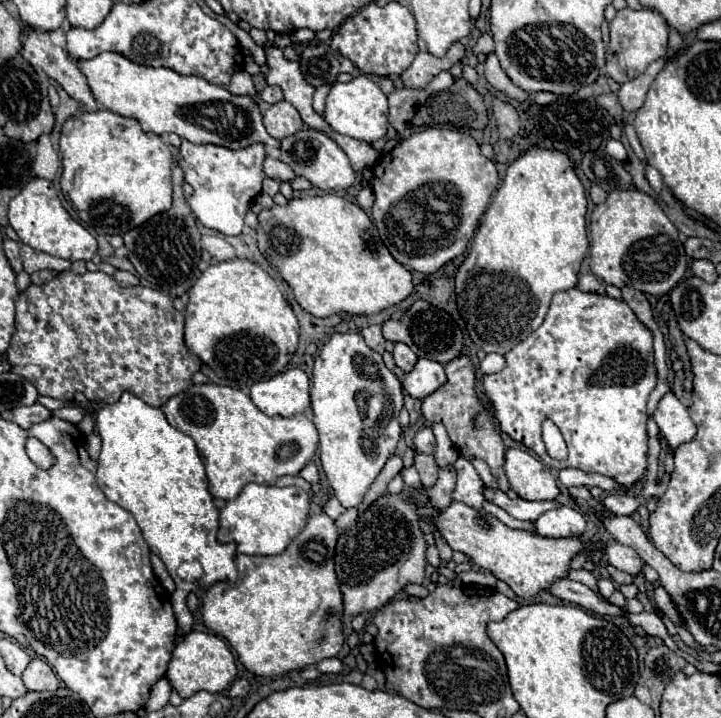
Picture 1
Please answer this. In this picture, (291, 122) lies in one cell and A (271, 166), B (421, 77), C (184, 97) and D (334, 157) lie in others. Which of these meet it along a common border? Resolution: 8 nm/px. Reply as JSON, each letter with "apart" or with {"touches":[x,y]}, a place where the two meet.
{"A":"apart","B":"apart","C":{"touches":[266,129]},"D":{"touches":[293,133]}}

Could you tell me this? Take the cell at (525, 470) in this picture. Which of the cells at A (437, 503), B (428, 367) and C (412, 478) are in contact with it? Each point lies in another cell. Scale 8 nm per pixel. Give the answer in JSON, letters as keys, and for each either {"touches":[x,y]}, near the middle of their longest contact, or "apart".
{"A":"apart","B":"apart","C":"apart"}

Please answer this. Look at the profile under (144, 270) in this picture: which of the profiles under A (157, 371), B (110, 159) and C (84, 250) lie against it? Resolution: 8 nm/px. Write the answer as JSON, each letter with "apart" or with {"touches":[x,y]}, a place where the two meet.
{"A":{"touches":[157,289]},"B":{"touches":[160,211]},"C":"apart"}

